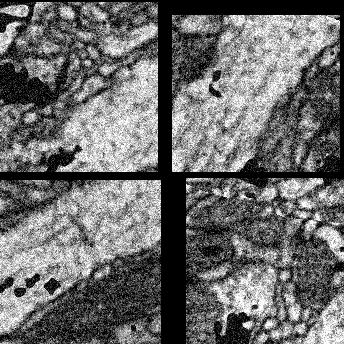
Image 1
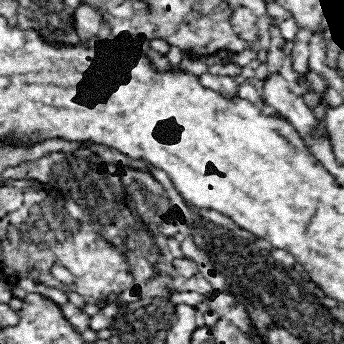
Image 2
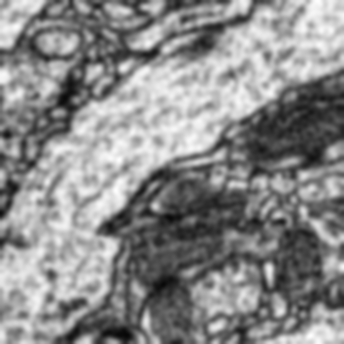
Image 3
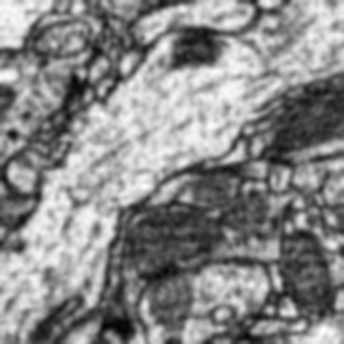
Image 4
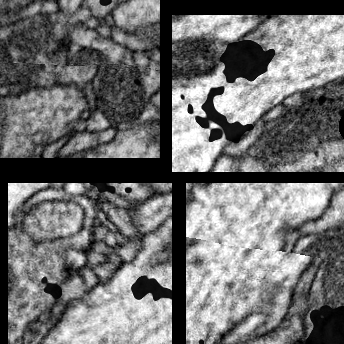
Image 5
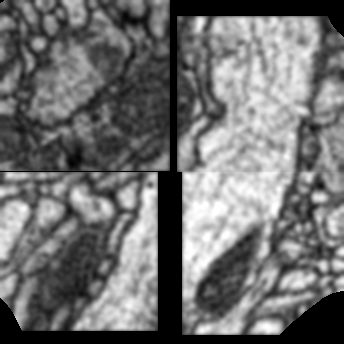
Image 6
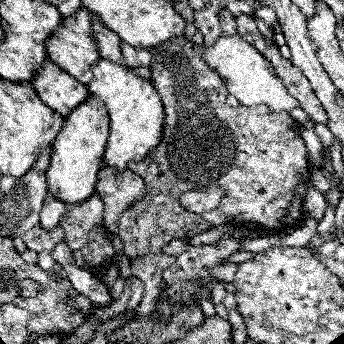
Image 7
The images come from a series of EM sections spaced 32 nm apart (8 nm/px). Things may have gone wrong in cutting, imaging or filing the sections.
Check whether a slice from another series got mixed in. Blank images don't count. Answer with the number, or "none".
7

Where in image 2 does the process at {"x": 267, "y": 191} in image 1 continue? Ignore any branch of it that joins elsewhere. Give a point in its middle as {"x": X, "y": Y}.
{"x": 186, "y": 268}

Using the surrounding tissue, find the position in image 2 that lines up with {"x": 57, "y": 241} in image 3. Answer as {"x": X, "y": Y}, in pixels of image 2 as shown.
{"x": 43, "y": 76}

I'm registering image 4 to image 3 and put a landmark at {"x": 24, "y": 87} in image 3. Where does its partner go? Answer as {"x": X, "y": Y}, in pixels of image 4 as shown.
{"x": 32, "y": 86}

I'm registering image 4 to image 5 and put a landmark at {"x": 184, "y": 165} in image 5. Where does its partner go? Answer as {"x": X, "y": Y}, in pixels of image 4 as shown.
{"x": 207, "y": 147}

